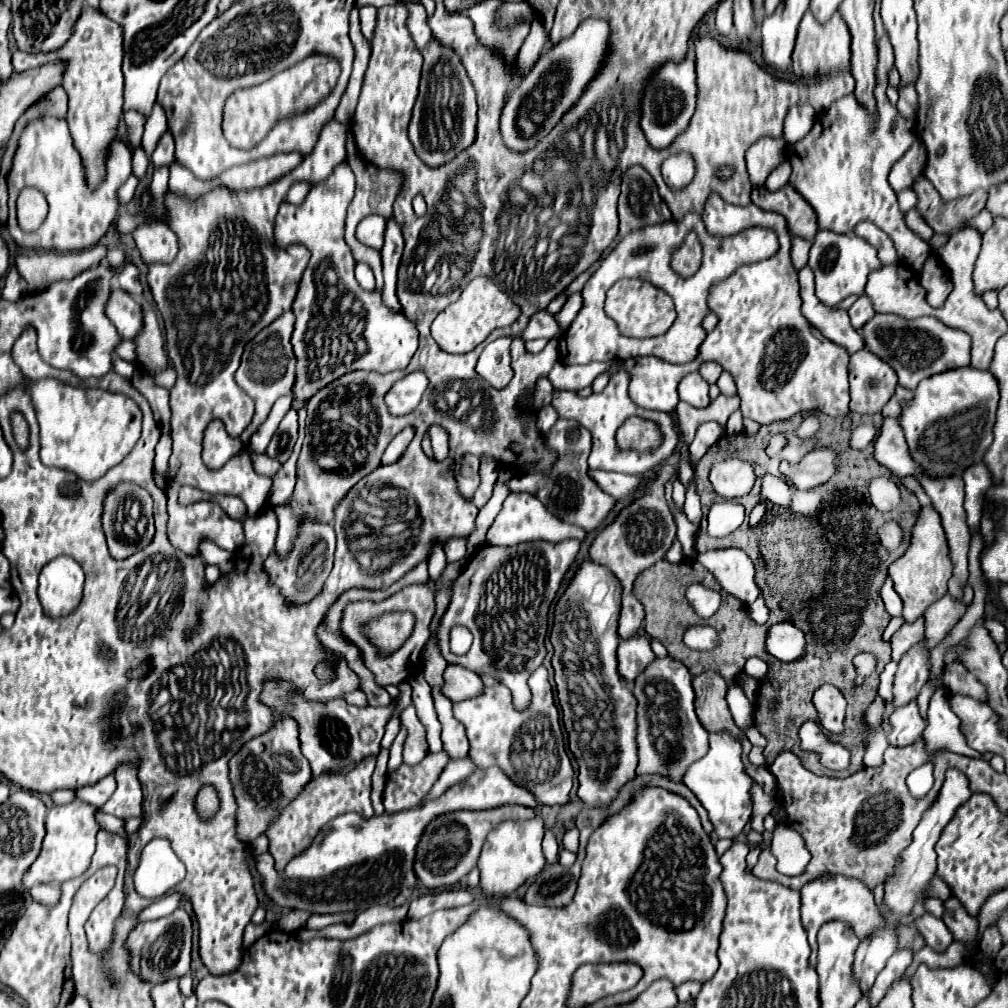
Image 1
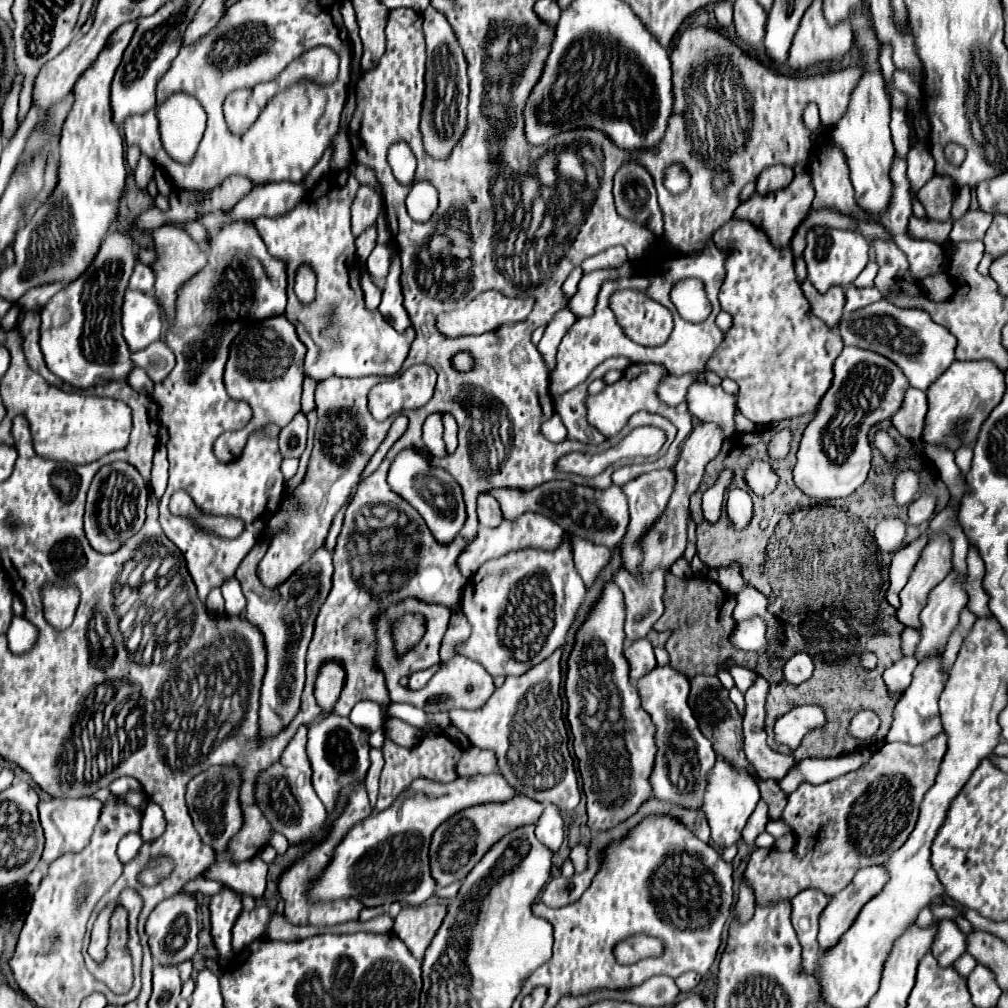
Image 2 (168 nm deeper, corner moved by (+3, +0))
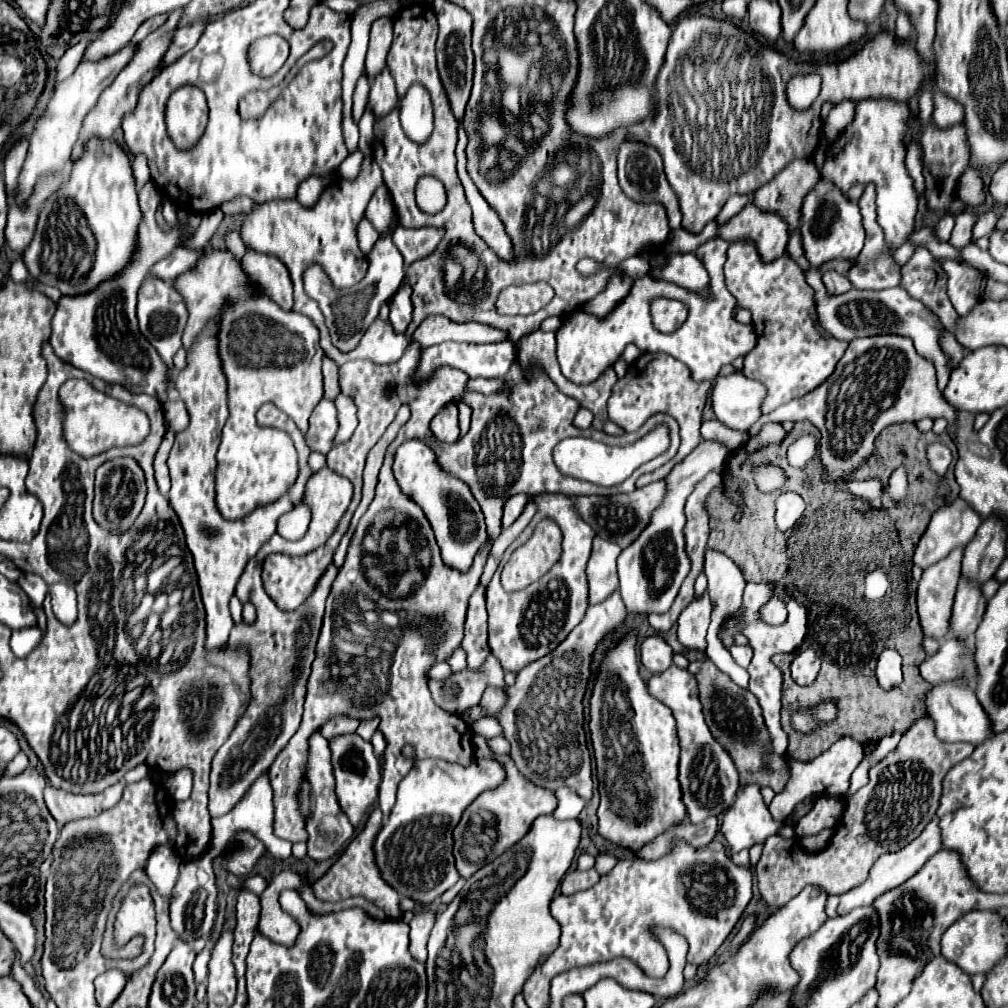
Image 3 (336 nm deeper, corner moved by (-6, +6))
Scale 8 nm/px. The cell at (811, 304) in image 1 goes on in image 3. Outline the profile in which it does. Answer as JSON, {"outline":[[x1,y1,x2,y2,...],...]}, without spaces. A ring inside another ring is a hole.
{"outline":[[834,269,826,271,826,273,822,275,822,281,824,281,826,289,828,289,830,293,834,293,834,295,840,295,840,293,844,293,846,289,850,289,850,287,852,287,852,283,850,283,844,275,836,273]]}

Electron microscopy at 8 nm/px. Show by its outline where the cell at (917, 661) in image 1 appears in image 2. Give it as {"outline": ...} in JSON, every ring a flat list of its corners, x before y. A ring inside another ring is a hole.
{"outline":[[955,573,945,577,929,593,929,601,921,611,921,641,915,651,915,659,919,663,939,655,945,649,949,633,959,623,959,613,965,605,967,593,963,589,963,583,955,579]]}

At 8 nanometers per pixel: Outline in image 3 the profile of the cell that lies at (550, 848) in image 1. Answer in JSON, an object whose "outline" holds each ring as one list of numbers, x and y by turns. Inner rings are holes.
{"outline":[[568,787,558,789,556,797,558,797,558,807,554,811,556,819,576,819,578,813,582,811,582,807,586,805,586,801]]}

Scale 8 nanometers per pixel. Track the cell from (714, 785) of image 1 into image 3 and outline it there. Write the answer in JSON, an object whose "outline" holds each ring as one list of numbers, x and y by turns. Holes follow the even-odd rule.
{"outline":[[740,787,734,805,724,813,722,833,732,849,738,853,750,849,756,843,764,843,768,837,776,835,782,821,774,821,762,795,760,787]]}

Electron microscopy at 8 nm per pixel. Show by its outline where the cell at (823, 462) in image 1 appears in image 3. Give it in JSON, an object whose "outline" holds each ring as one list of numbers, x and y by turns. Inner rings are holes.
{"outline":[[872,335,852,339,834,373,814,391,776,411,764,415,752,431,758,431,766,421,810,421,820,433,820,457,828,469,826,481,836,481,852,473,864,459,876,455,876,435,894,423,920,421,924,417,948,419,950,437,954,435,954,407,942,401,936,387,934,363,916,353,912,341,900,335]]}

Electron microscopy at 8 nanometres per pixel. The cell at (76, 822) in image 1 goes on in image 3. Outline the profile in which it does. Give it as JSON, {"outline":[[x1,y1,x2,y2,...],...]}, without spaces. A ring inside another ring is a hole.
{"outline":[[120,781,120,783,104,789,102,793,74,795,74,793,68,793,62,789,54,789,52,785,46,785,44,799,46,799,46,805,48,805,52,817,58,821,58,825,64,825,70,819,92,817,92,815,98,815,102,809,116,805,122,797,124,787,126,787,126,783]]}

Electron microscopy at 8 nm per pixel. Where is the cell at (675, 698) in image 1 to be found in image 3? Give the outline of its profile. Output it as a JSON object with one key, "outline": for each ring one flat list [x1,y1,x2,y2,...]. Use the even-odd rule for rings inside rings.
{"outline":[[676,665,668,667,662,675,654,675,648,679,648,691,666,707,672,709,672,715,678,723,678,737,680,737,680,785,684,793,684,803,688,809,688,819,692,823,702,823,708,817,718,817,726,811,738,791,738,771,726,753,724,747,710,735,710,729,702,715,702,703,698,699,696,679,686,671,678,669]]}

